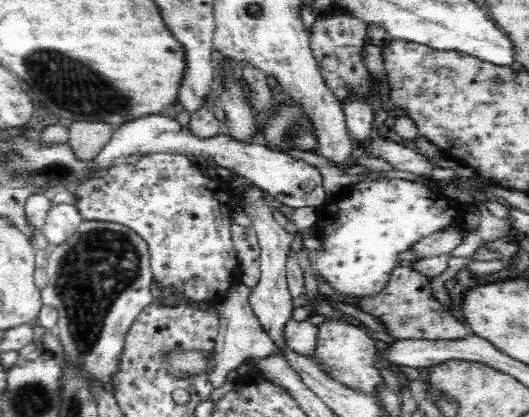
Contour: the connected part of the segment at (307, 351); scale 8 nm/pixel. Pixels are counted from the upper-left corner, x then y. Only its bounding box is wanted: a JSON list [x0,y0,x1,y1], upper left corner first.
[283,319,317,357]

